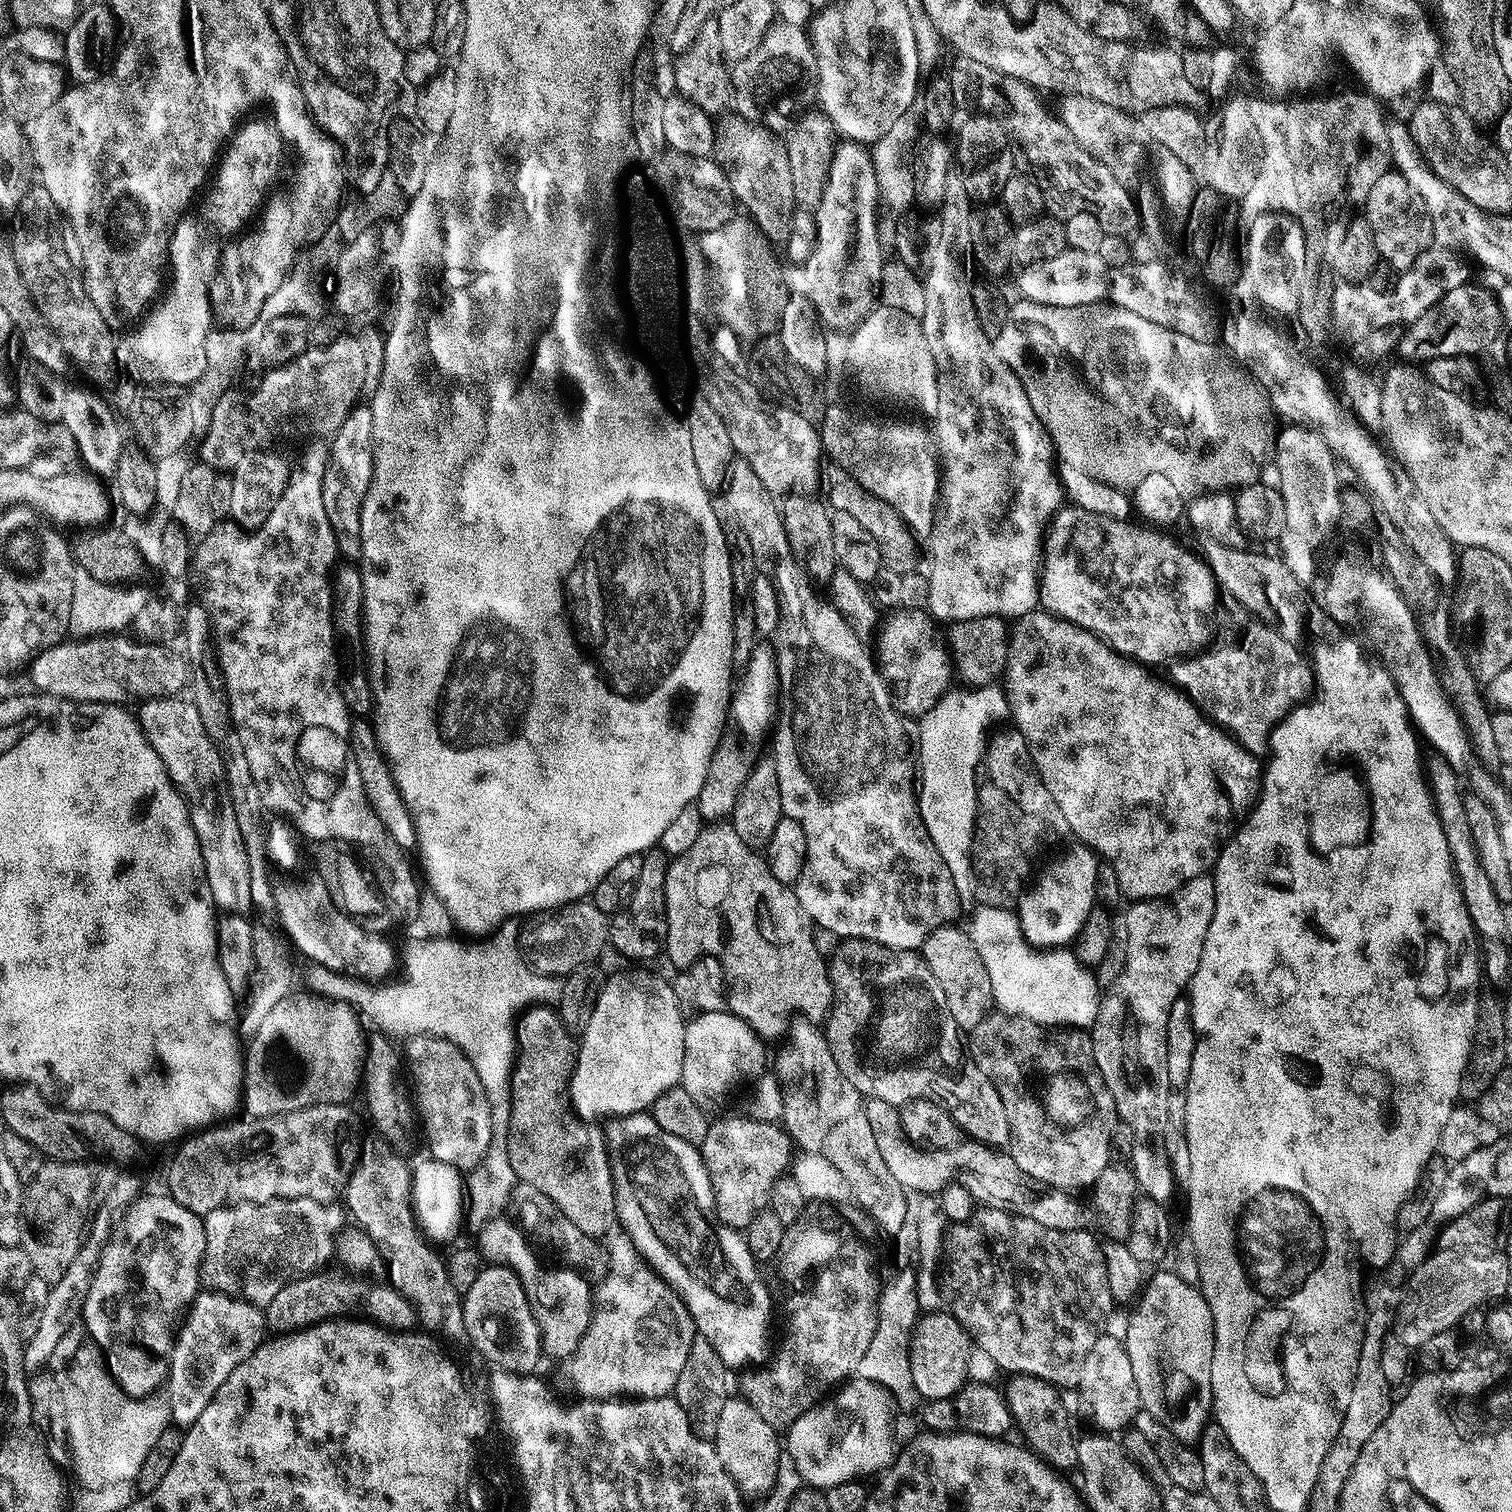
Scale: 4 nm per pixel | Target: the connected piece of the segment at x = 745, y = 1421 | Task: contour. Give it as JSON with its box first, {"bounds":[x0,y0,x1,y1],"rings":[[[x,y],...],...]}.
{"bounds":[714,1399,782,1498],"rings":[[[725,1399],[714,1433],[716,1461],[720,1463],[725,1476],[732,1481],[741,1497],[763,1498],[776,1485],[776,1469],[782,1464],[782,1440],[776,1436],[779,1436],[777,1429],[762,1422],[762,1416],[747,1400]]]}

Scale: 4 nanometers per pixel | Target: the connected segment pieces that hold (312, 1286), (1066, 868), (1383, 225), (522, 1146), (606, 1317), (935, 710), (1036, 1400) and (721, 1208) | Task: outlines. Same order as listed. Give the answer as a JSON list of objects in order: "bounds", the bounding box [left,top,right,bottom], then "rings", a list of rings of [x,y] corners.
[{"bounds":[263,1274,417,1334],"rings":[[[309,1274],[299,1276],[296,1280],[290,1281],[270,1298],[270,1302],[263,1305],[264,1323],[267,1331],[272,1334],[283,1334],[295,1332],[298,1328],[308,1328],[311,1324],[321,1324],[323,1320],[338,1320],[341,1318],[359,1318],[377,1324],[379,1328],[388,1328],[392,1332],[411,1332],[417,1327],[416,1312],[396,1293],[395,1288],[378,1284],[363,1284],[363,1279],[349,1278],[344,1276],[320,1276],[321,1274]]]},{"bounds":[1018,842,1098,950],"rings":[[[1076,842],[1058,858],[1052,872],[1039,880],[1018,911],[1018,927],[1029,944],[1041,950],[1056,950],[1073,943],[1082,922],[1094,911],[1098,858],[1095,853]]]},{"bounds":[1362,170,1433,270],"rings":[[[1390,170],[1374,182],[1370,194],[1362,205],[1362,218],[1374,240],[1376,255],[1389,269],[1403,270],[1414,266],[1414,262],[1433,247],[1432,223],[1428,213],[1417,200],[1410,182],[1402,174]]]},{"bounds":[506,1006,614,1238],"rings":[[[532,1006],[527,1009],[517,1019],[514,1027],[516,1030],[516,1054],[512,1066],[512,1076],[510,1079],[510,1097],[512,1096],[512,1105],[508,1108],[508,1160],[506,1159],[507,1167],[514,1170],[517,1181],[521,1184],[529,1184],[534,1186],[534,1190],[542,1190],[542,1194],[546,1194],[546,1198],[550,1198],[550,1202],[554,1202],[554,1206],[558,1206],[558,1210],[562,1210],[562,1214],[566,1214],[566,1218],[570,1218],[570,1222],[574,1222],[574,1226],[578,1226],[578,1230],[582,1230],[582,1234],[594,1236],[597,1238],[603,1237],[609,1231],[608,1216],[613,1215],[614,1205],[612,1203],[612,1175],[608,1169],[607,1155],[600,1154],[600,1157],[595,1160],[592,1157],[592,1140],[588,1137],[588,1132],[584,1129],[585,1121],[577,1116],[575,1108],[572,1106],[572,1101],[568,1094],[568,1086],[572,1075],[572,1065],[574,1063],[574,1040],[568,1037],[566,1029],[560,1025],[560,1020],[545,1006]]]},{"bounds":[563,1230,693,1400],"rings":[[[612,1230],[607,1233],[606,1267],[603,1272],[600,1285],[597,1288],[595,1285],[590,1296],[588,1325],[572,1349],[572,1355],[563,1361],[569,1386],[577,1392],[577,1397],[586,1400],[653,1400],[655,1396],[669,1395],[675,1389],[678,1374],[682,1374],[682,1366],[686,1366],[690,1336],[684,1332],[693,1331],[691,1320],[682,1319],[681,1309],[672,1290],[645,1264],[623,1231]]]},{"bounds":[918,687,1008,861],"rings":[[[999,687],[949,691],[927,714],[919,717],[918,807],[920,824],[941,860],[965,861],[965,843],[971,828],[972,765],[980,744],[980,730],[990,714],[1008,712],[1008,702]]]},{"bounds":[1002,1374,1076,1470],"rings":[[[1012,1374],[1007,1379],[1008,1385],[1003,1386],[1002,1395],[1008,1406],[1008,1413],[1012,1416],[1015,1431],[1018,1430],[1024,1435],[1023,1443],[1053,1468],[1057,1470],[1075,1469],[1076,1440],[1067,1432],[1068,1424],[1064,1421],[1064,1410],[1060,1406],[1057,1389],[1047,1380],[1037,1376]]]},{"bounds":[699,1116,790,1229],"rings":[[[724,1116],[707,1125],[703,1140],[699,1141],[700,1160],[704,1163],[704,1172],[708,1175],[708,1184],[712,1187],[712,1204],[716,1207],[716,1216],[728,1228],[740,1229],[747,1223],[749,1217],[757,1211],[756,1191],[764,1176],[775,1177],[784,1171],[784,1155],[790,1149],[790,1137],[783,1127],[759,1118],[747,1120],[744,1116]]]}]

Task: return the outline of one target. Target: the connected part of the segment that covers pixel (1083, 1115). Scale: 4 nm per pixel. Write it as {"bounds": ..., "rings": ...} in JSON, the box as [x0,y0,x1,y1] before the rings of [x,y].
{"bounds":[966,1010,1118,1190],"rings":[[[996,1010],[985,1016],[982,1022],[978,1022],[978,1026],[974,1026],[967,1033],[966,1052],[970,1057],[971,1063],[975,1064],[976,1069],[980,1071],[981,1077],[988,1080],[996,1088],[996,1093],[1008,1123],[1007,1139],[1010,1143],[1012,1142],[1010,1155],[1014,1158],[1014,1162],[1018,1162],[1018,1170],[1022,1170],[1030,1178],[1034,1178],[1037,1185],[1057,1190],[1077,1190],[1076,1188],[1082,1186],[1091,1186],[1098,1178],[1098,1174],[1102,1174],[1102,1170],[1109,1167],[1108,1151],[1112,1148],[1112,1131],[1118,1128],[1118,1117],[1116,1115],[1116,1107],[1114,1106],[1114,1098],[1110,1098],[1110,1090],[1094,1062],[1092,1038],[1087,1031],[1049,1030],[1043,1024],[1035,1024],[1021,1016],[1008,1016],[1005,1012]]]}

